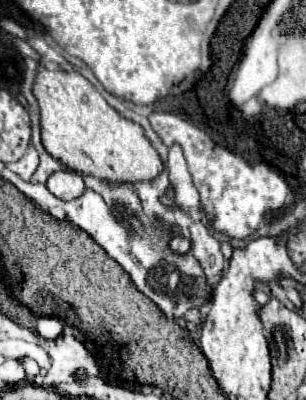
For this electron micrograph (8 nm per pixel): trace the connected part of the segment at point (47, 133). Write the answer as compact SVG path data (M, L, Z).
M40 65L32 93L40 107L42 143L46 151L60 159L68 169L112 183L150 181L162 171L162 159L144 137L142 127L126 121L126 117L112 109L80 73L62 69L50 71Z

